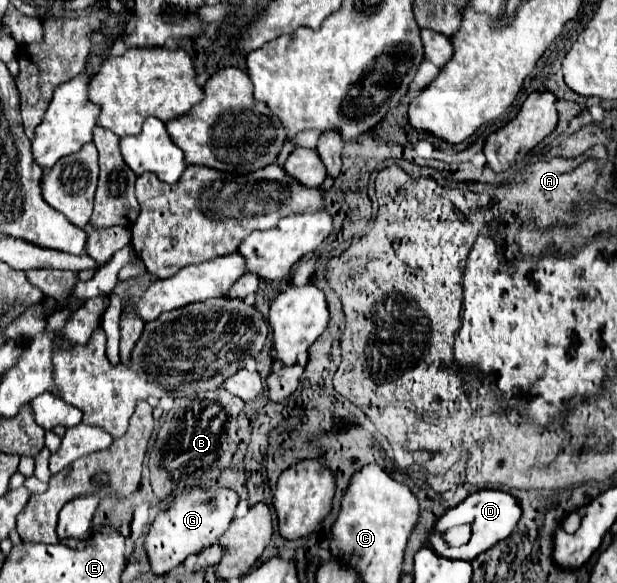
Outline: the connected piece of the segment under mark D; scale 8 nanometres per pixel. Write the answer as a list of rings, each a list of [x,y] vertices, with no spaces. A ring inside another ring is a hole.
[[[479,490],[475,494],[471,494],[469,498],[465,498],[461,504],[457,504],[455,508],[449,508],[449,512],[445,512],[437,524],[435,524],[435,532],[431,536],[431,548],[445,556],[445,558],[457,558],[457,560],[473,560],[475,556],[479,556],[481,552],[489,550],[491,546],[495,546],[497,542],[505,540],[511,536],[511,532],[517,528],[521,518],[521,504],[517,498],[513,498],[507,492],[501,490]],[[469,524],[471,526],[471,538],[467,544],[461,546],[449,546],[443,540],[443,532],[447,532],[453,526],[463,526]]]

